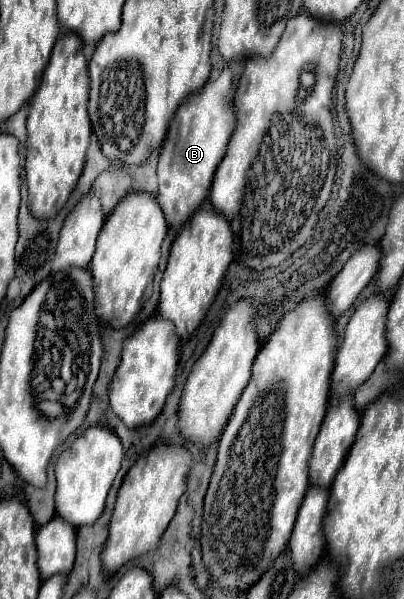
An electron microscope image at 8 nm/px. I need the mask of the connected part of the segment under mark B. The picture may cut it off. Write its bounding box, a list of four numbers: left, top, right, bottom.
[158,70,236,228]

